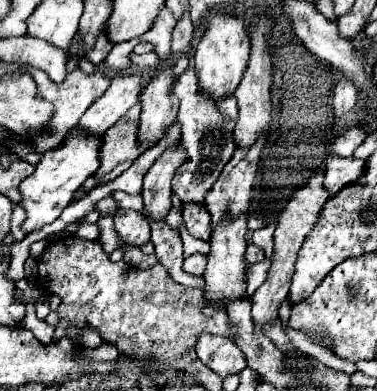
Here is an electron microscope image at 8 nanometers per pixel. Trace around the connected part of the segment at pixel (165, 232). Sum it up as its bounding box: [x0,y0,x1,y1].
[150,222,202,288]

